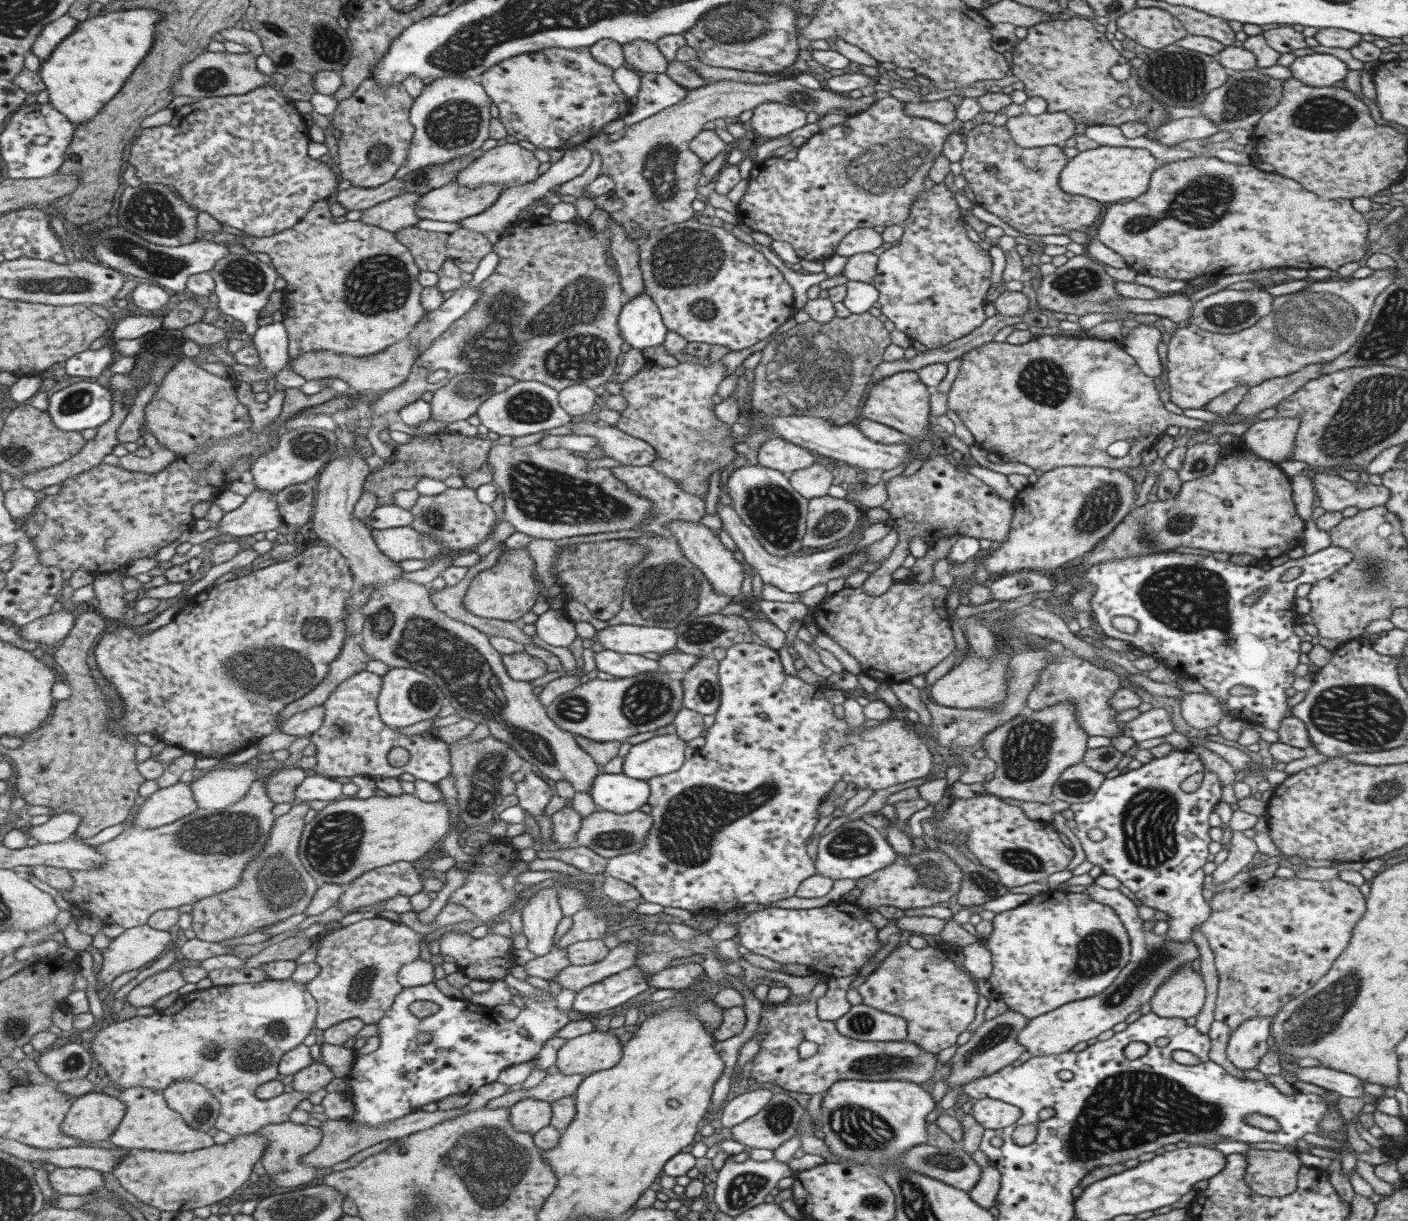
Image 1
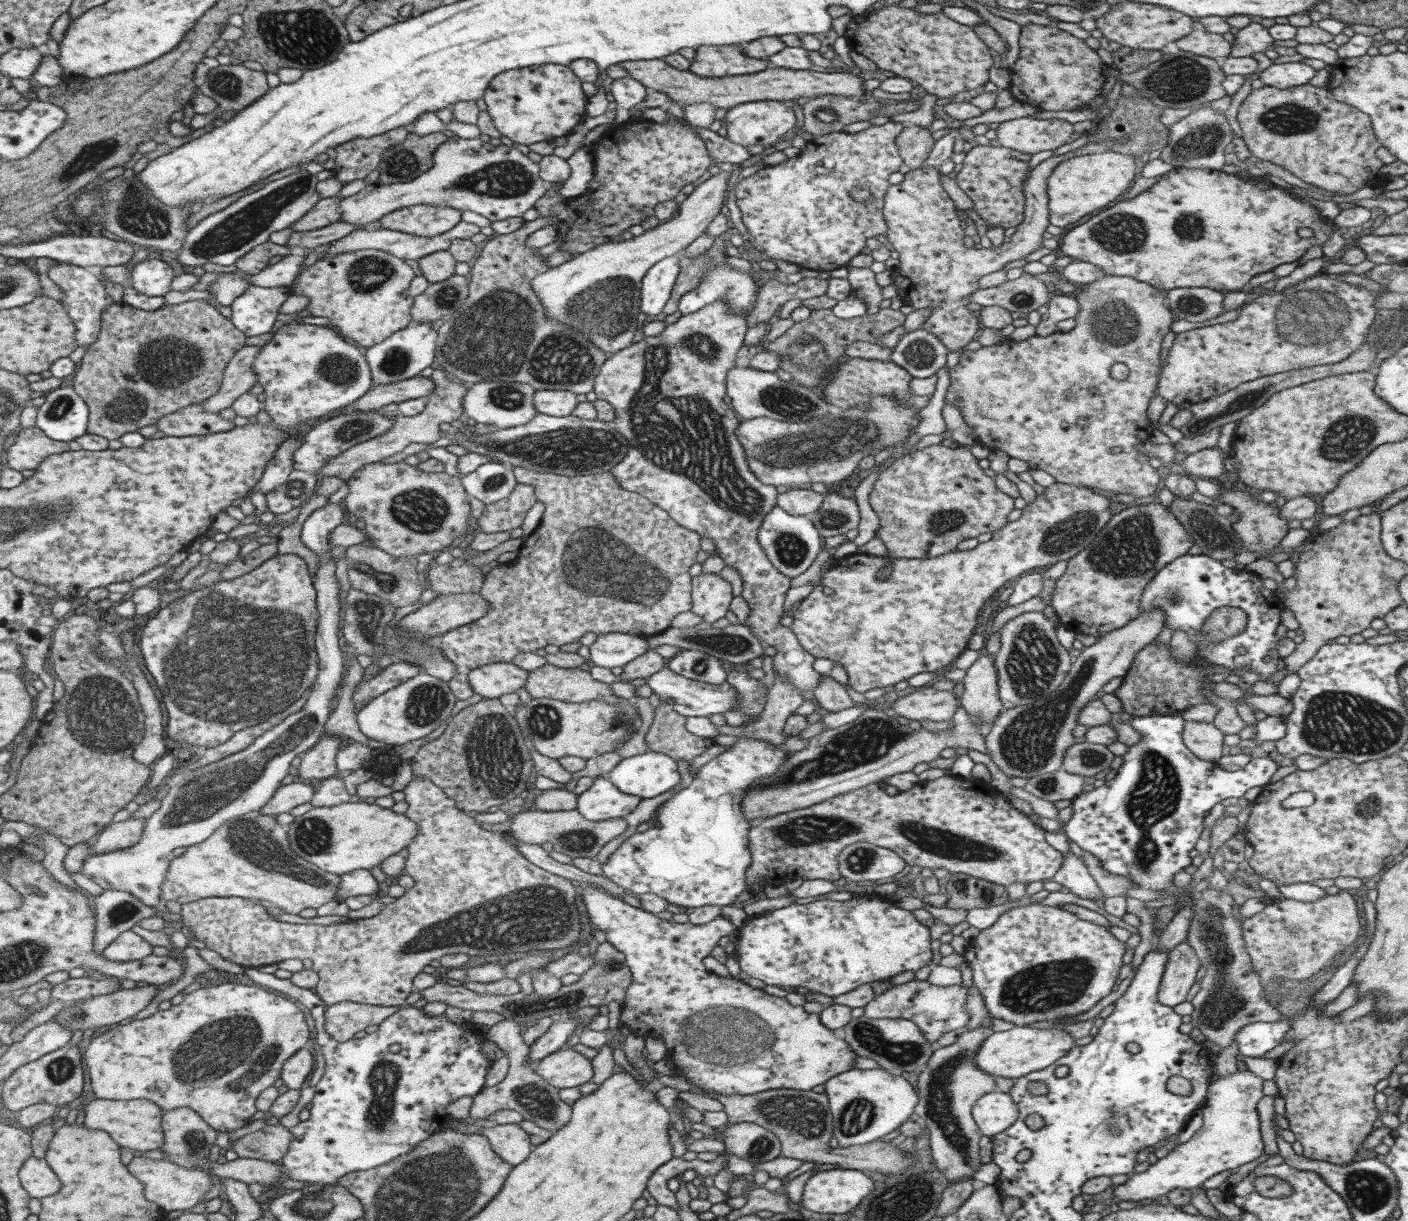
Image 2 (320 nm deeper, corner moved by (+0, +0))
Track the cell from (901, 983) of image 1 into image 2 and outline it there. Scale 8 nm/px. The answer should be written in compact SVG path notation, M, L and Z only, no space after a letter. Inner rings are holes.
M909 981L886 989L879 996L875 995L863 1007L865 1018L894 1018L913 1021L921 1034L933 1046L937 1047L935 1040L950 1030L960 1031L967 1022L968 1014L964 1009L966 989L959 982L952 982L947 986L935 986L927 981Z

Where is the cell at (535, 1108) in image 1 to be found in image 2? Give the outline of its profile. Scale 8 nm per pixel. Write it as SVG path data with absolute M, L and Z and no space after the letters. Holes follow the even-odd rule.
M450 1119L445 1126L457 1130L457 1132L465 1132L465 1134L477 1132L477 1134L483 1135L488 1140L491 1151L497 1154L501 1161L511 1167L515 1167L527 1159L528 1154L534 1148L534 1145L530 1143L528 1135L516 1123L482 1128L482 1126L462 1126L462 1124L456 1124L456 1122L452 1122L452 1119Z

